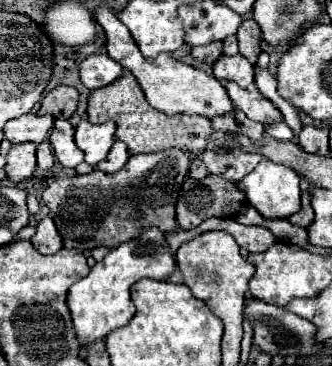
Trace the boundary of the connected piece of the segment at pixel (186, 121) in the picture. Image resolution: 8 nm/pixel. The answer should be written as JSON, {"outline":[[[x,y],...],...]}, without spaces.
{"outline":[[[123,70],[123,76],[115,80],[115,84],[107,84],[107,88],[91,90],[87,116],[91,122],[107,122],[113,120],[117,124],[115,136],[127,144],[129,154],[149,154],[157,150],[165,150],[171,146],[187,148],[191,154],[199,154],[205,148],[205,136],[211,132],[211,122],[205,116],[167,116],[165,112],[157,112],[149,106],[143,96],[141,86],[129,70]]]}

